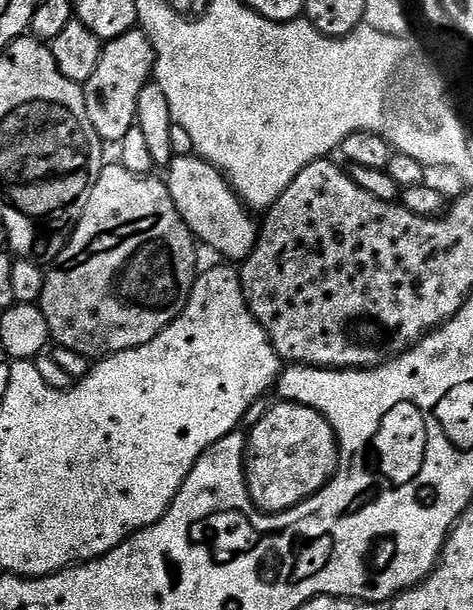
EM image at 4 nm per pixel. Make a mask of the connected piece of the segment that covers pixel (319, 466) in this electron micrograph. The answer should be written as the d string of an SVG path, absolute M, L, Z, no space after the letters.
M286 400L276 401L276 405L271 407L252 428L250 434L248 432L245 447L244 447L244 470L246 472L247 491L250 494L251 502L263 513L280 514L286 510L291 510L294 506L299 506L305 499L311 498L320 491L321 488L331 482L332 476L336 474L336 469L339 466L339 443L338 438L332 430L332 426L319 412L308 405L302 405L299 402L289 402Z

